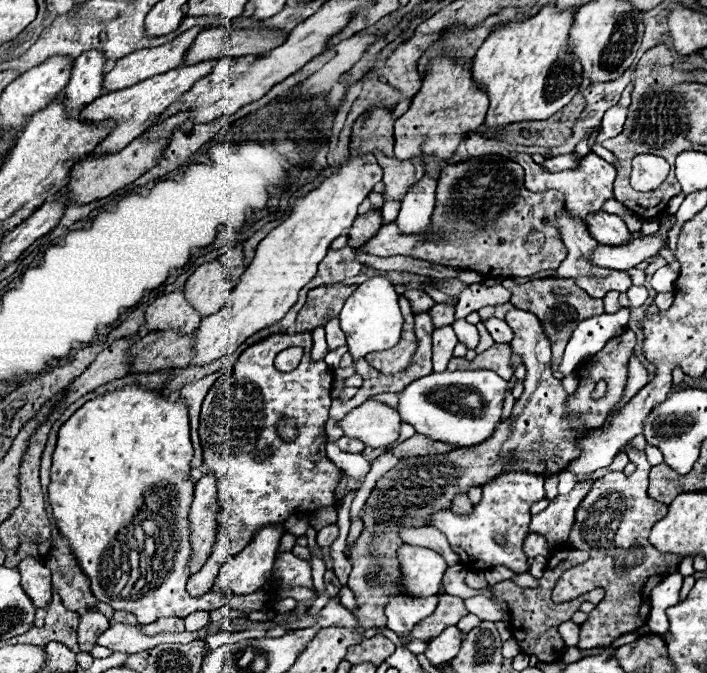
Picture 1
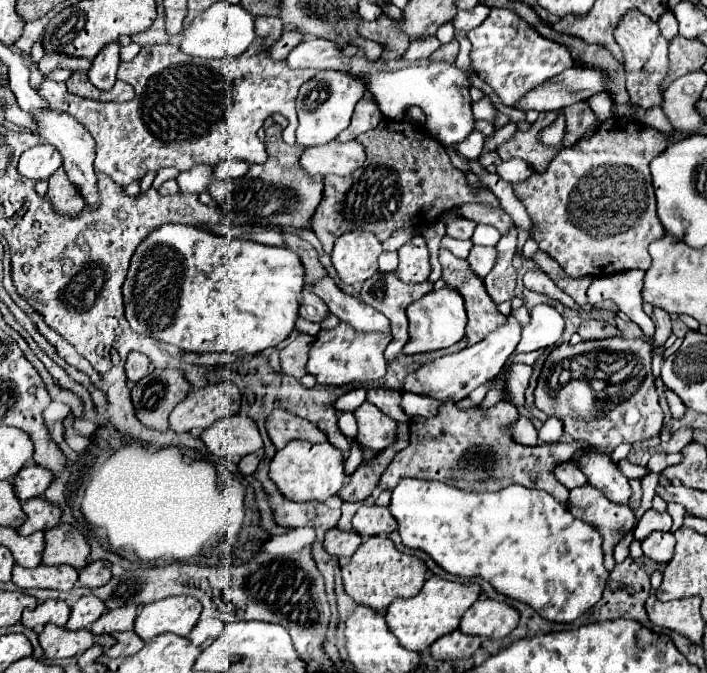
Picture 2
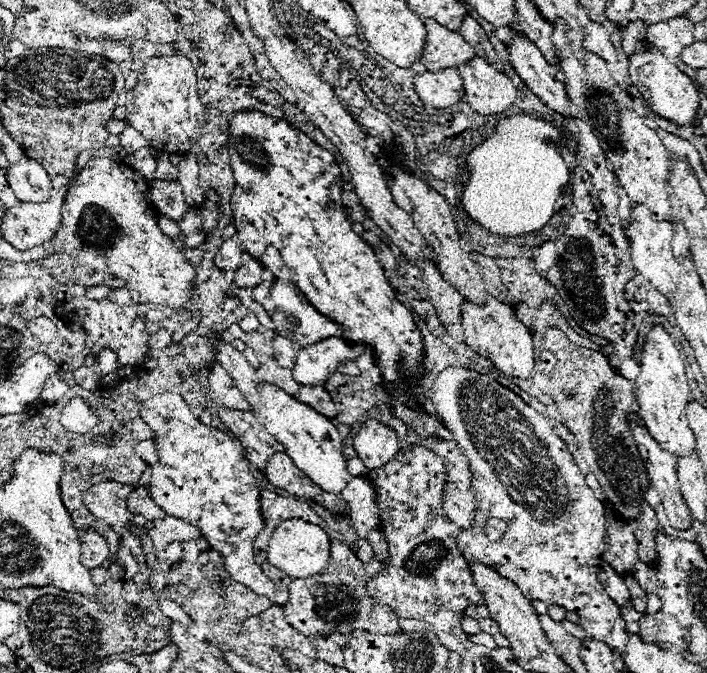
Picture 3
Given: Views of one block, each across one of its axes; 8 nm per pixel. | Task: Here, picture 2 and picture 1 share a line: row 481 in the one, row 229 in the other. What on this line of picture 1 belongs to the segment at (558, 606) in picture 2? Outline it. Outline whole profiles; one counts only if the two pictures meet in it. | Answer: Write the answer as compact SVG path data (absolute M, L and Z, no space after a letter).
M424 174L414 182L402 198L398 226L402 232L426 232L430 226L430 212L434 210L436 180Z

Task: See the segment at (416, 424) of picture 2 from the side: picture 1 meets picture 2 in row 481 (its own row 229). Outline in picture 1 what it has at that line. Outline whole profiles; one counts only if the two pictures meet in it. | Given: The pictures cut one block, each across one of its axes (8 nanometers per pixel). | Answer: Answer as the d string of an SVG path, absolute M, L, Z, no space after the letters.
M500 154L472 156L458 164L446 164L436 186L436 206L430 216L430 226L438 232L424 234L400 234L398 224L384 224L376 236L372 236L362 248L374 256L412 256L428 260L432 264L474 270L488 278L494 276L532 276L542 270L556 270L567 256L567 248L561 239L554 218L565 207L565 198L558 190L530 192L524 188L524 170L518 162L502 158Z

